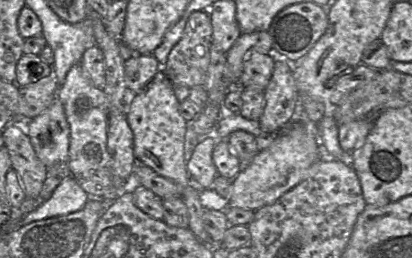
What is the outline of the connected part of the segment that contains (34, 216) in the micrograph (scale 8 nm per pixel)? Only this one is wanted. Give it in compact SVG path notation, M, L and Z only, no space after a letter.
M72 176L64 178L52 195L37 209L18 222L16 228L35 221L68 215L84 207L91 197Z

